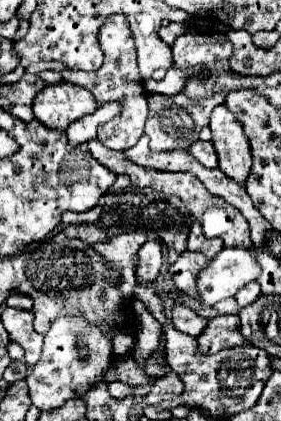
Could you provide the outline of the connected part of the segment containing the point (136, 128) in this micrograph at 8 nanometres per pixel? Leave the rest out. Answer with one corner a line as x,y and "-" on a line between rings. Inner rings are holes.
110,17
102,29
100,29
100,45
104,51
104,63
102,67
94,72
86,71
63,71
62,77
64,81
87,88
94,99
98,101
98,105
106,103
106,101
116,101
120,99
124,103
124,109
118,117
114,117
110,123
106,123
104,127
98,129
98,139
110,147
110,149
128,149
132,145
136,145
136,141
140,139
142,131
144,131
144,123
148,117
148,105
146,105
146,93
144,93
144,83
138,75
138,65
136,65
136,53
134,53
134,39
130,37
130,29
126,25
126,17

